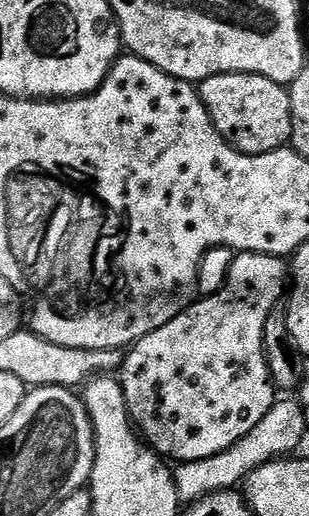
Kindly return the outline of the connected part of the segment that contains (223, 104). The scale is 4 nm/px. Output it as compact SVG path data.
M221 73L201 82L200 92L216 131L241 153L270 153L290 141L290 94L272 79L251 73Z

